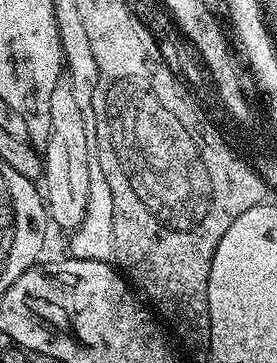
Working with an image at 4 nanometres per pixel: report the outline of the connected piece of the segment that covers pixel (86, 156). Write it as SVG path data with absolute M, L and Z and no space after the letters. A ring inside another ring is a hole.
M68 81L57 83L55 93L51 93L51 117L49 120L51 121L51 137L43 148L45 164L43 198L47 204L48 218L52 222L54 219L66 233L72 233L84 221L89 204L91 140L87 137L83 113L75 102L75 93Z

